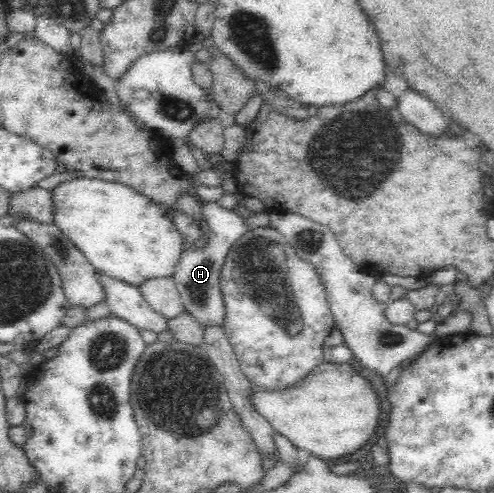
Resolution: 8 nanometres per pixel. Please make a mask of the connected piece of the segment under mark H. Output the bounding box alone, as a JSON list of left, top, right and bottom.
[173,202,250,331]

